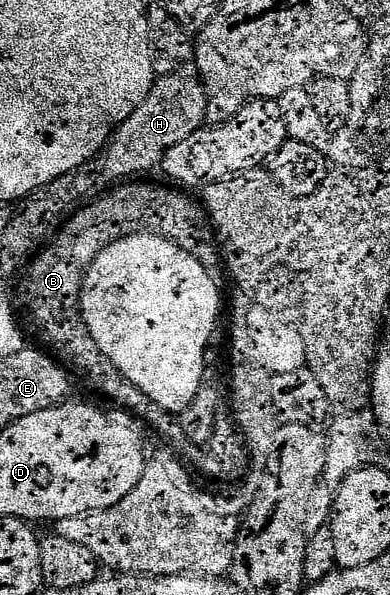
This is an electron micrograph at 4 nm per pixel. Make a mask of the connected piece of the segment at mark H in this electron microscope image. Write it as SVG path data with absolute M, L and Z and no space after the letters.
M176 71L160 76L137 111L133 111L133 115L129 115L129 119L121 122L112 133L111 140L98 158L100 171L111 183L147 175L143 173L149 172L154 165L156 168L166 153L181 143L181 139L189 139L189 135L204 128L207 121L207 91L194 76L182 77L181 74Z

